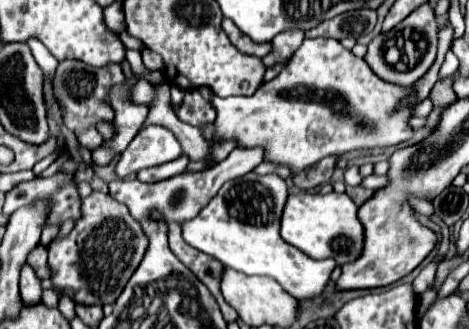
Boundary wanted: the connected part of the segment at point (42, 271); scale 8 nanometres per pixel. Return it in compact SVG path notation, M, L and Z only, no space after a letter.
M37 244L35 250L31 250L31 254L27 256L27 264L31 264L31 268L35 270L35 274L39 278L47 278L49 268L47 268L47 246Z

